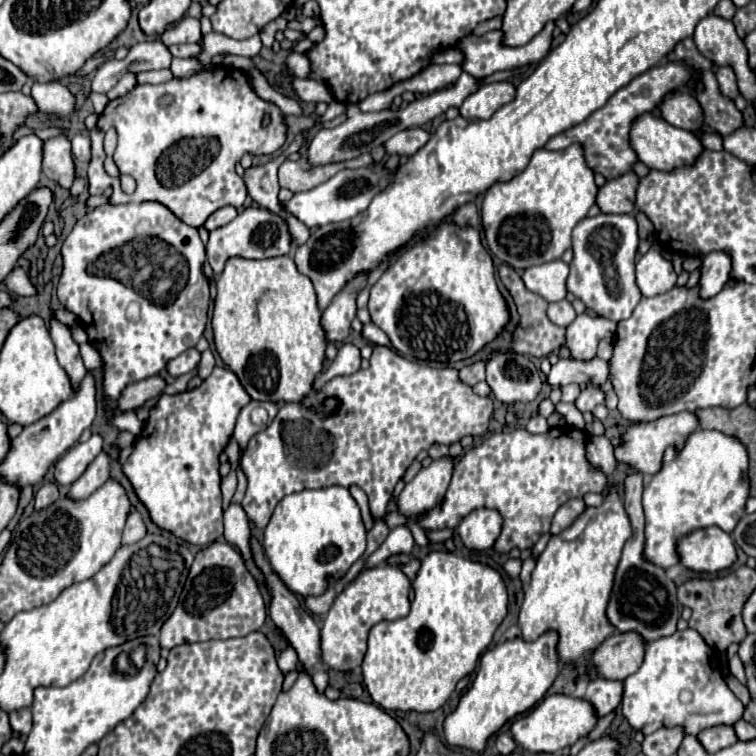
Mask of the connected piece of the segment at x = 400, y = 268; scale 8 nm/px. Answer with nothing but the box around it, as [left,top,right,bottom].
[367,222,509,364]

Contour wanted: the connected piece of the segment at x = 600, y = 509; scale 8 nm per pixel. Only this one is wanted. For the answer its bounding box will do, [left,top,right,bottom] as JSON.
[519,484,631,662]

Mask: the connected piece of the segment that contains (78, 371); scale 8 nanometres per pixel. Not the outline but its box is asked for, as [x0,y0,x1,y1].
[49,316,87,386]

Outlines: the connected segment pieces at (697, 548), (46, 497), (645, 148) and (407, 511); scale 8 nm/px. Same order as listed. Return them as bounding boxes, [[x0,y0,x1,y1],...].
[[677,526,737,572],[35,482,59,510],[629,112,703,170],[397,456,455,518]]

